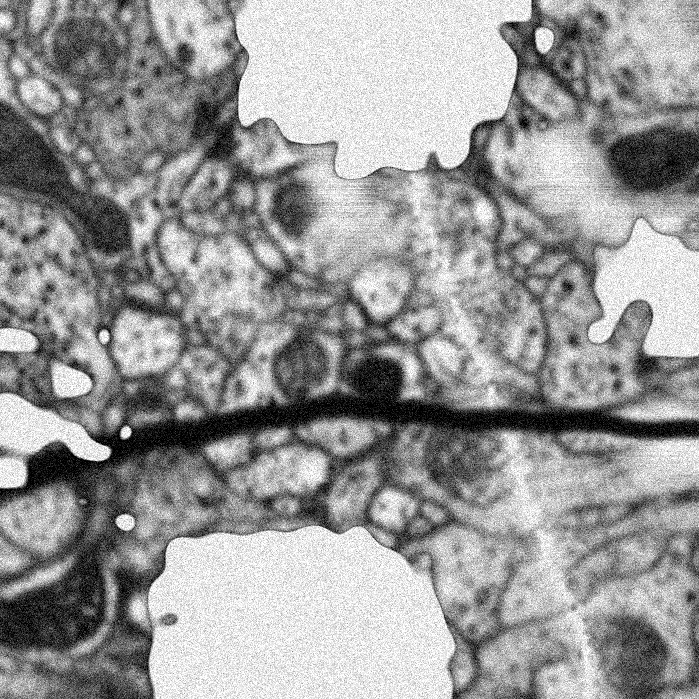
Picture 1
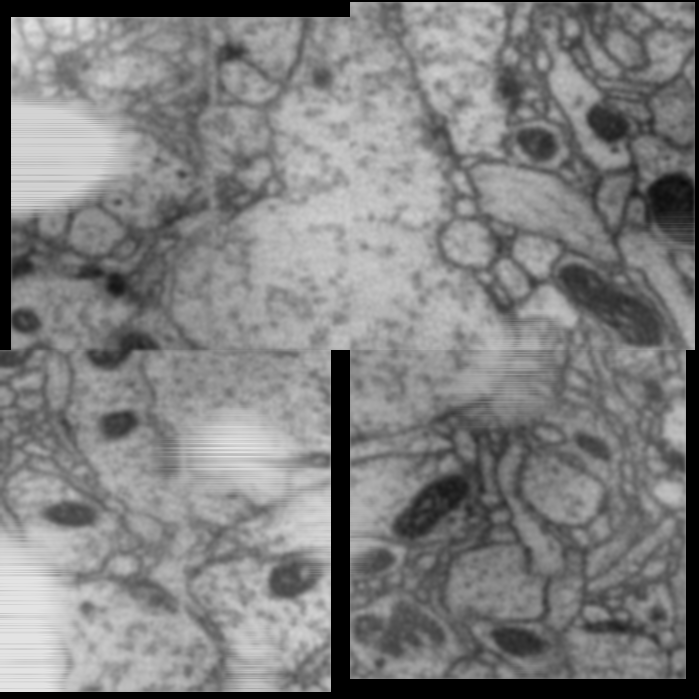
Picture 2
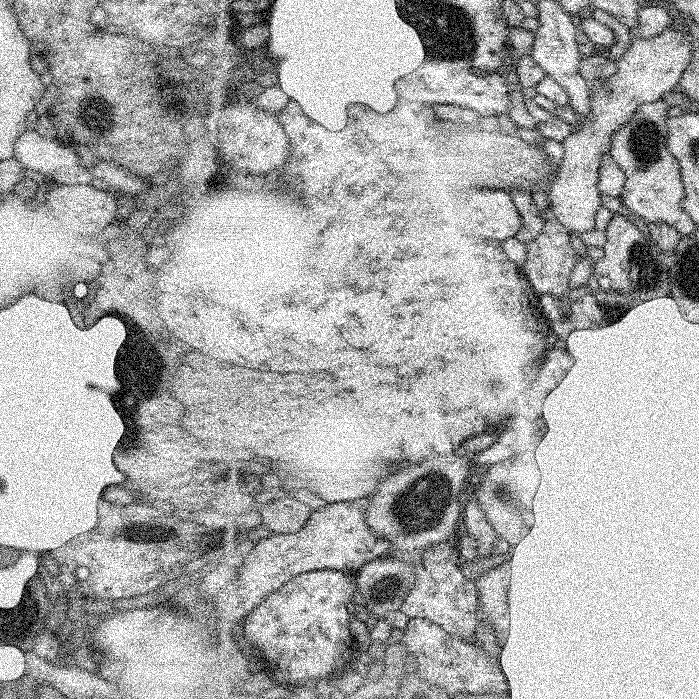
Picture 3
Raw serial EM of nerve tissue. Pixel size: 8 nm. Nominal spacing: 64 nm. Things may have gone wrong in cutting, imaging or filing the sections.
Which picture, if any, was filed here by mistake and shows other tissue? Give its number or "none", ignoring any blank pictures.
1

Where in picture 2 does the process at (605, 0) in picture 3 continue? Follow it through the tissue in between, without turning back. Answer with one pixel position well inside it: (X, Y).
(630, 52)

